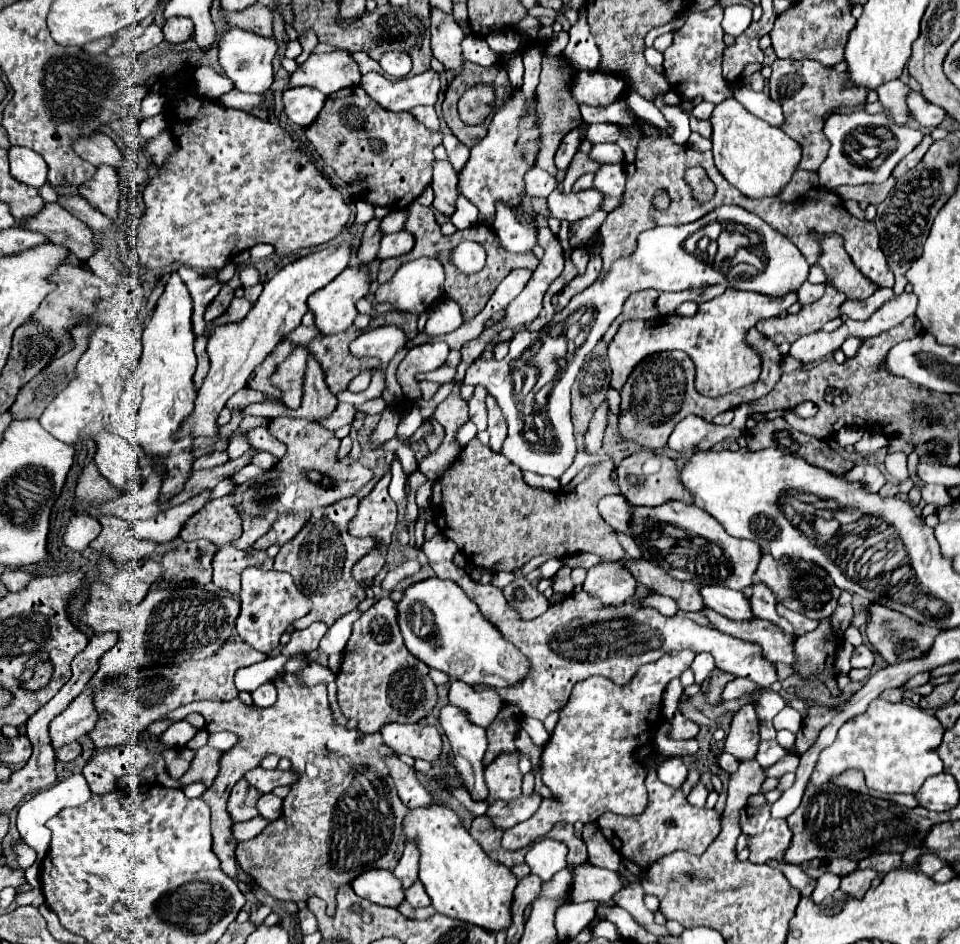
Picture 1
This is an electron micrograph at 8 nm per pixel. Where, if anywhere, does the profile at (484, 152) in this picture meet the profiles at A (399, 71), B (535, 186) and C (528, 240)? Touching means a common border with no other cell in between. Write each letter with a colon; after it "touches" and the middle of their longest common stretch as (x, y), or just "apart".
A: apart
B: touches (523, 182)
C: touches (494, 208)

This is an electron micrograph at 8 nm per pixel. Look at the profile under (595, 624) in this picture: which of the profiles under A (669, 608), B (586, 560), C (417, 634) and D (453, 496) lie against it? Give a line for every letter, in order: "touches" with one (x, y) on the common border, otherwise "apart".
A: touches (654, 609)
B: apart
C: touches (494, 626)
D: touches (450, 539)

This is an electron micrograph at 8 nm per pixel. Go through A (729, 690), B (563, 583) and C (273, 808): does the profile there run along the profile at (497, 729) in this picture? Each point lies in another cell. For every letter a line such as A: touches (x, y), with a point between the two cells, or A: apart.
A: apart
B: apart
C: apart

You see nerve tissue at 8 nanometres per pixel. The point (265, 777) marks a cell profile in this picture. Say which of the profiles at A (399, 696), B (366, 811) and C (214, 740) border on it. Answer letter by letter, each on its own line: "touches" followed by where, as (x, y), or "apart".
A: apart
B: touches (296, 777)
C: apart

